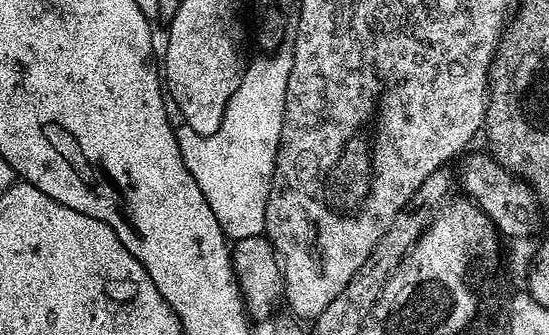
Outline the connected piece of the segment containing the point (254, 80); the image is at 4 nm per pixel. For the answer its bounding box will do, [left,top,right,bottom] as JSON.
[177,49,293,240]

